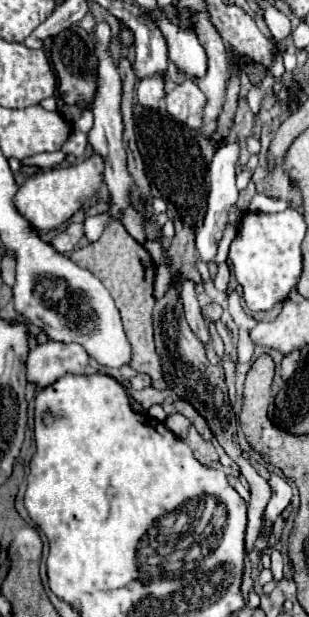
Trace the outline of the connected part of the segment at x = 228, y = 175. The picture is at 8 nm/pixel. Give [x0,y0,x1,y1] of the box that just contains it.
[196,143,240,261]

